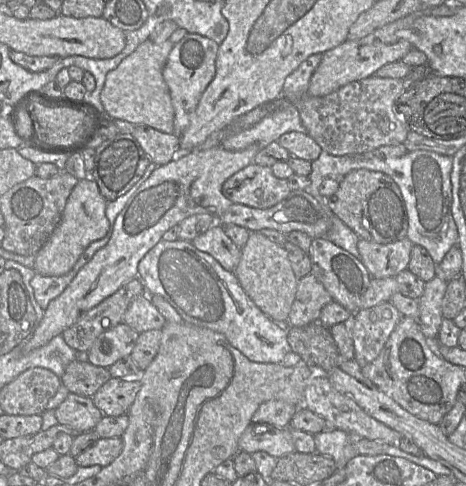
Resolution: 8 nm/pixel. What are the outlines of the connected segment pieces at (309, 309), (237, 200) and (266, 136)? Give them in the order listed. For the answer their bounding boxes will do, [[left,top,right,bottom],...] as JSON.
[[287,274,332,327],[222,163,291,208],[221,97,307,151]]

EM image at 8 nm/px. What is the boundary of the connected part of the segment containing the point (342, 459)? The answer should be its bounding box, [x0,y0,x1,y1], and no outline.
[314,429,358,467]

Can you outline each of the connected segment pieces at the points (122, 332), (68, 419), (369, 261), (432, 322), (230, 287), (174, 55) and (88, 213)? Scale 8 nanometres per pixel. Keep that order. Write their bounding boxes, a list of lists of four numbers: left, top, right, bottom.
[[86,323,140,367],[54,393,104,433],[357,237,413,278],[418,276,448,339],[138,239,293,363],[163,33,219,135],[33,177,109,276]]

